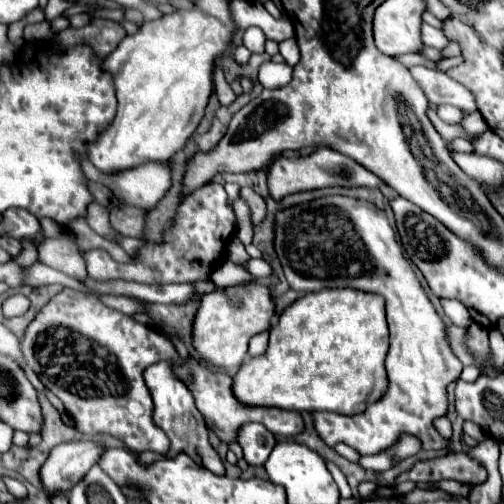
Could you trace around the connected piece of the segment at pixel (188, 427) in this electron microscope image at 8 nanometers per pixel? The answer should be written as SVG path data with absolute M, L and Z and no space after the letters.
M160 360L152 366L148 366L144 370L144 382L152 394L154 400L154 422L166 432L166 436L170 438L170 452L172 456L184 452L190 458L196 460L196 464L204 466L206 470L218 474L225 475L225 465L218 452L210 446L208 442L208 430L206 430L206 422L202 418L202 414L198 412L196 404L194 404L194 396L188 390L188 386L176 376L174 364L170 360Z

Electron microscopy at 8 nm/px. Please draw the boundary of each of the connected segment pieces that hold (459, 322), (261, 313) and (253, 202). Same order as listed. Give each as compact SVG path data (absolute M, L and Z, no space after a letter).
M442 300L442 308L444 308L446 316L452 320L452 324L456 324L456 326L468 326L472 322L470 314L468 314L468 310L466 310L466 306L462 302Z
M258 282L238 284L204 294L192 322L194 350L198 352L198 356L212 362L214 366L234 372L246 360L248 340L254 334L268 330L272 314L274 314L274 302L270 298L270 292L266 286Z
M242 188L242 194L238 194L238 198L242 198L248 204L252 224L258 224L266 218L266 200L260 194L256 194L252 188Z

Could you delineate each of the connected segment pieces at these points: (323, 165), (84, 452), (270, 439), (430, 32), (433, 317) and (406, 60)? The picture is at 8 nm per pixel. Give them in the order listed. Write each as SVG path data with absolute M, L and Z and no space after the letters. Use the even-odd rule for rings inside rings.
M318 148L314 154L304 156L304 158L294 158L294 160L276 158L276 162L272 162L268 168L268 192L270 192L270 198L274 198L276 202L296 192L306 192L306 190L316 190L316 188L326 188L326 186L370 186L374 188L380 184L382 184L380 178L372 176L368 170L364 170L364 166L328 148Z
M92 440L66 442L56 446L40 468L40 482L46 492L68 492L96 464L102 448Z
M246 424L242 426L240 434L238 434L238 444L244 450L244 460L250 466L264 466L264 462L268 460L276 438L272 432L268 432L262 424Z
M426 22L422 24L422 42L426 46L436 48L436 50L442 50L448 44L448 40L444 40L444 36L440 34L440 30L434 28L434 26L430 26L430 24L426 24Z
M326 196L326 198L318 198L318 200L312 200L312 202L306 202L306 204L292 206L292 208L288 208L288 210L284 210L284 212L278 212L278 214L276 214L276 230L282 230L282 232L276 232L276 252L278 252L278 258L280 258L280 262L282 262L282 268L284 268L284 274L286 274L286 280L288 280L288 284L290 284L290 288L302 290L302 292L318 292L318 290L324 290L324 288L354 288L354 290L378 294L378 296L382 296L382 298L386 300L386 316L388 316L388 326L390 326L390 350L388 350L388 356L386 356L386 370L388 370L388 378L390 378L390 380L388 380L388 382L390 382L390 384L388 384L388 394L386 394L384 398L380 398L380 402L368 406L366 412L362 412L362 414L358 414L358 416L350 416L350 418L342 418L342 414L334 414L334 412L314 412L314 414L312 414L312 416L314 416L314 426L316 426L320 438L322 438L328 446L332 446L332 448L334 448L338 442L346 442L346 444L350 444L352 448L356 448L360 454L376 454L376 452L388 448L390 444L394 444L396 438L398 438L398 434L408 432L408 434L414 434L414 436L418 436L418 438L422 440L422 448L424 448L424 450L448 448L448 446L450 446L448 440L444 440L444 438L436 432L436 428L432 426L432 420L434 420L436 416L444 416L444 414L446 414L446 410L448 410L446 386L448 386L450 382L454 382L454 380L460 376L460 372L462 372L462 362L450 352L450 346L448 346L446 336L444 336L444 322L442 322L440 316L436 314L434 306L430 304L428 296L424 294L424 290L422 290L422 286L420 286L420 282L418 282L418 278L416 278L416 274L414 274L414 270L412 270L408 258L404 256L402 248L398 246L396 234L394 234L392 226L388 224L386 214L384 214L380 208L376 208L372 202L368 202L368 200L356 200L356 198L348 198L348 196ZM282 214L286 214L284 220L290 216L290 218L292 218L292 224L294 224L294 226L302 226L302 230L290 230L290 228L288 228L288 230L282 230Z
M402 54L402 56L394 56L394 60L398 60L398 62L400 62L400 64L404 64L404 66L422 64L422 66L434 68L434 62L430 62L430 60L424 60L420 54Z

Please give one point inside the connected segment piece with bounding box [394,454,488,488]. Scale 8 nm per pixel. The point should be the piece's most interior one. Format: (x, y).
(459, 467)

